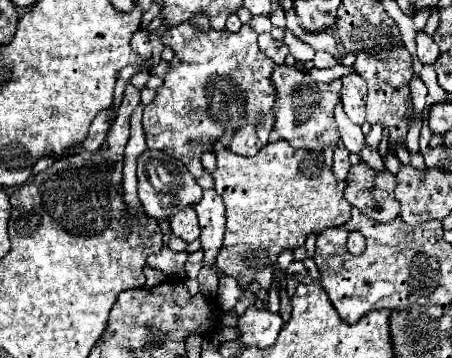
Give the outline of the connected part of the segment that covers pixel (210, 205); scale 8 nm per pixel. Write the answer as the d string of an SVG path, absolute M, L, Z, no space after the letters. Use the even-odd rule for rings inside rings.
M208 189L202 193L202 199L192 207L198 213L198 221L202 227L200 241L204 249L204 265L212 265L224 239L224 203L214 189Z

